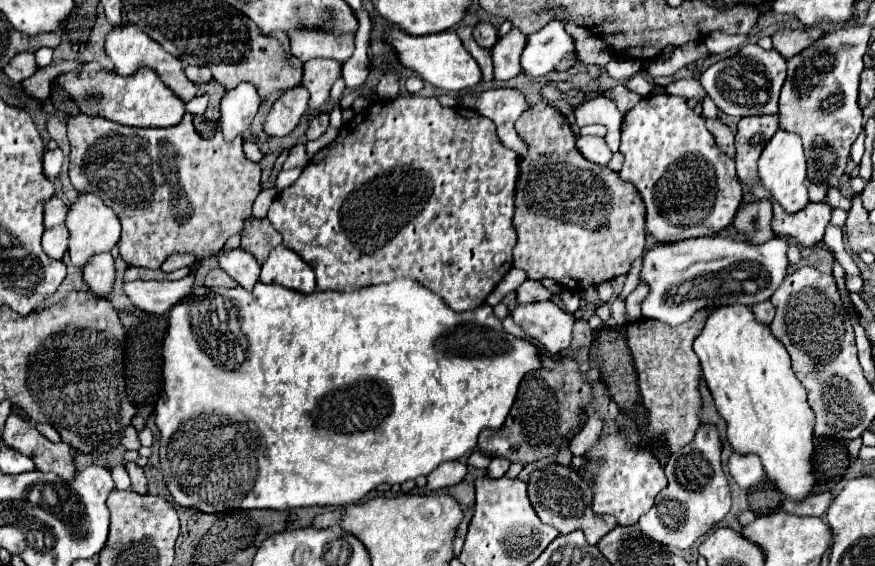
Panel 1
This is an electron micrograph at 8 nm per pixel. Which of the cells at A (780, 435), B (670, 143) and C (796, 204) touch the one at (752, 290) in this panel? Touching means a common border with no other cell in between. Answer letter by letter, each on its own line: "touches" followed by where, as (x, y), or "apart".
A: touches (735, 304)
B: touches (687, 238)
C: apart

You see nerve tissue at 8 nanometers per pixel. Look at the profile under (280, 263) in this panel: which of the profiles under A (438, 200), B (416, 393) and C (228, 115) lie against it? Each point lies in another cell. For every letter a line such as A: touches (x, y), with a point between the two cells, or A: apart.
A: touches (303, 261)
B: touches (287, 287)
C: apart

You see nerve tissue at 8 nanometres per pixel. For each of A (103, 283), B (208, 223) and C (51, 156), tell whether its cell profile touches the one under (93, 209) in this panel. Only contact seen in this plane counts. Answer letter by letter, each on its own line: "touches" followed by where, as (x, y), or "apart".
A: touches (94, 255)
B: touches (111, 209)
C: apart

